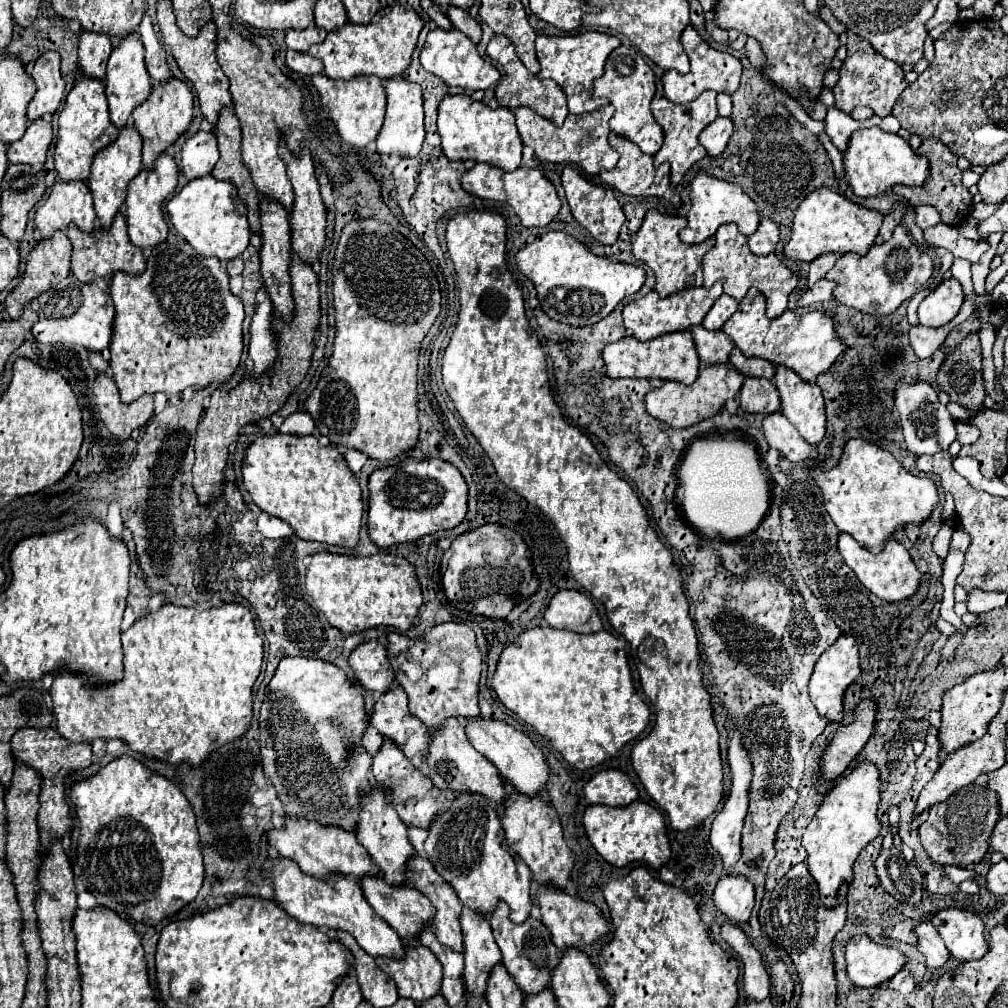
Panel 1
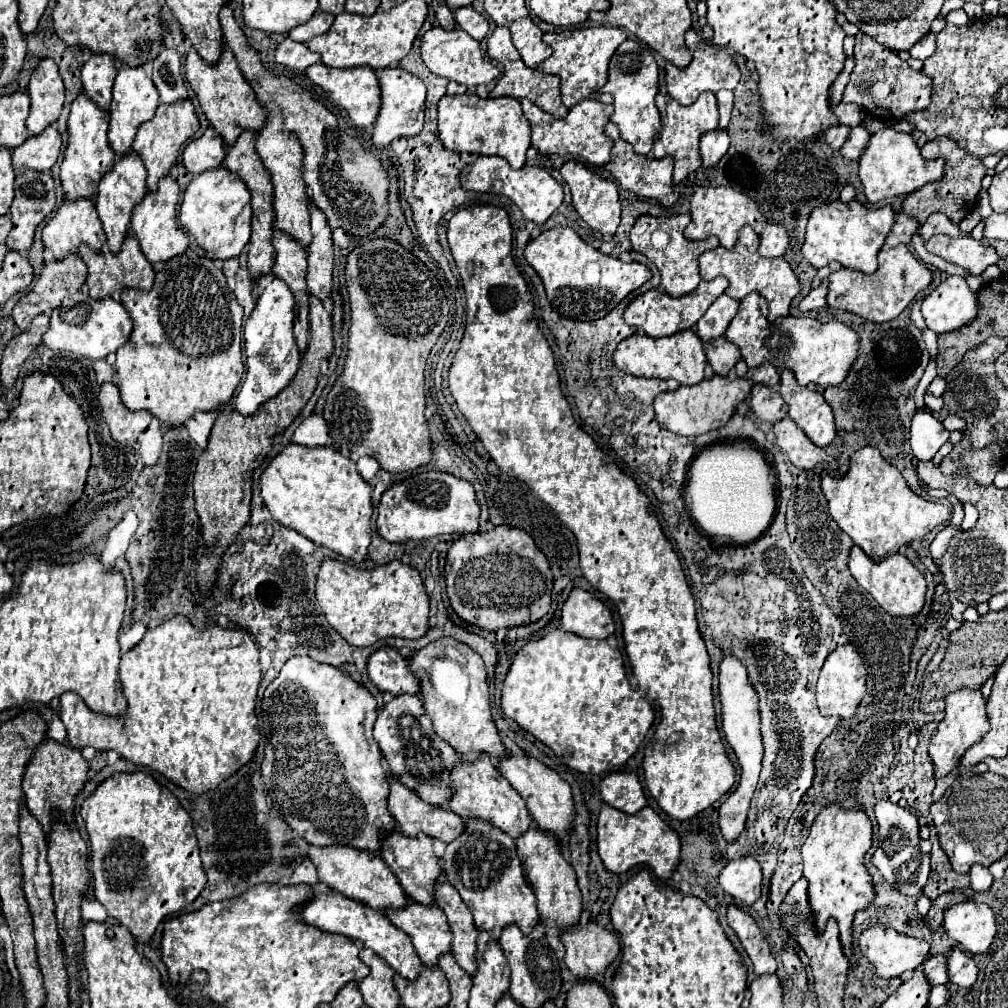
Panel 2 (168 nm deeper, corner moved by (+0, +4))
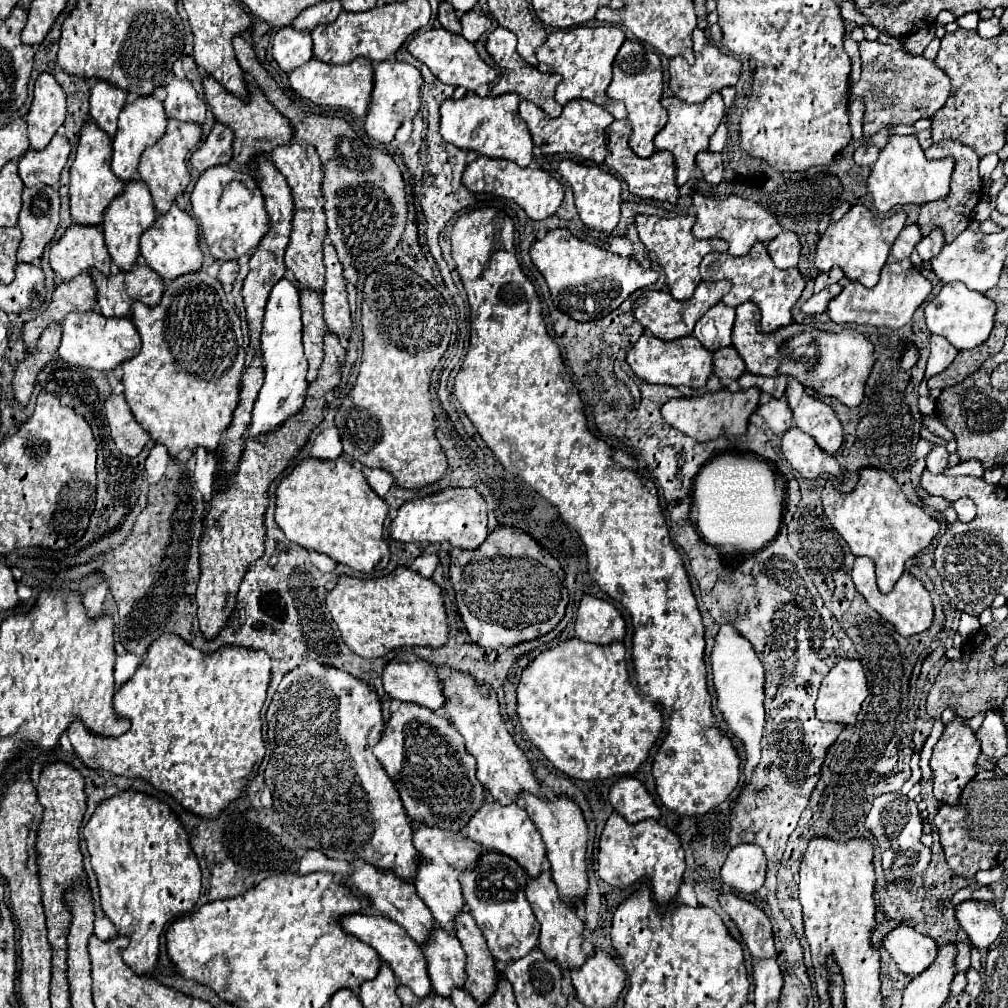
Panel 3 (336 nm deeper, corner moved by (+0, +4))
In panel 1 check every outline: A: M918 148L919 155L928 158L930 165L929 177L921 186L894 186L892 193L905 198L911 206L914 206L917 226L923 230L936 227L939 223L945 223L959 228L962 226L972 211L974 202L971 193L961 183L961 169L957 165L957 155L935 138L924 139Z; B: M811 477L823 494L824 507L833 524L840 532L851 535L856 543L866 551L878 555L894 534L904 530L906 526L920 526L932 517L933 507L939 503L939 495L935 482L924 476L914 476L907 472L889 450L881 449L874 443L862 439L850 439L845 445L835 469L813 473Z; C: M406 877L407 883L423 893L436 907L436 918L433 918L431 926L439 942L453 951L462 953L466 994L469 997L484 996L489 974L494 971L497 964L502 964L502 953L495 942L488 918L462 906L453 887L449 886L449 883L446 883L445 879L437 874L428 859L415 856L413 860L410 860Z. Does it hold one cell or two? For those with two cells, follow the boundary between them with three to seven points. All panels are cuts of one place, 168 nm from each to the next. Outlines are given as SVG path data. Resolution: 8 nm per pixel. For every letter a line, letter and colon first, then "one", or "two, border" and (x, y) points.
A: two, border (915, 208), (919, 205), (930, 205), (940, 215), (942, 221)
B: one
C: two, border (463, 906), (459, 917), (463, 941), (462, 952)

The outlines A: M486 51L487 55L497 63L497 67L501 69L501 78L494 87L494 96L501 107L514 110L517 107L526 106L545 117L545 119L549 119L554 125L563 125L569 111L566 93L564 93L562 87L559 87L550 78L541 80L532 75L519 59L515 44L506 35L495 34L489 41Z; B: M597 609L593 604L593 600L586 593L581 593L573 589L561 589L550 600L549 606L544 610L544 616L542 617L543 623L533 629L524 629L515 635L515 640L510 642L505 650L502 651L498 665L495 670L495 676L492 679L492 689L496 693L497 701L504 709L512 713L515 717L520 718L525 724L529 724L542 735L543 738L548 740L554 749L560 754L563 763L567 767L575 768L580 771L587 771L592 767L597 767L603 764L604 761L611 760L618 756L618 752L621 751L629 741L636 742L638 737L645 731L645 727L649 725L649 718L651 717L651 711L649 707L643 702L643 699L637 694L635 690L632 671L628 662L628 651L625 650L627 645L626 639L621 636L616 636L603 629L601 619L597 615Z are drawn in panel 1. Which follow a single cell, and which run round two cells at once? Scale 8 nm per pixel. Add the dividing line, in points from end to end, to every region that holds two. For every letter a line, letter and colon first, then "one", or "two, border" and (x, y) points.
A: one
B: two, border (543, 623), (545, 622), (555, 628), (571, 630), (582, 634), (603, 630)

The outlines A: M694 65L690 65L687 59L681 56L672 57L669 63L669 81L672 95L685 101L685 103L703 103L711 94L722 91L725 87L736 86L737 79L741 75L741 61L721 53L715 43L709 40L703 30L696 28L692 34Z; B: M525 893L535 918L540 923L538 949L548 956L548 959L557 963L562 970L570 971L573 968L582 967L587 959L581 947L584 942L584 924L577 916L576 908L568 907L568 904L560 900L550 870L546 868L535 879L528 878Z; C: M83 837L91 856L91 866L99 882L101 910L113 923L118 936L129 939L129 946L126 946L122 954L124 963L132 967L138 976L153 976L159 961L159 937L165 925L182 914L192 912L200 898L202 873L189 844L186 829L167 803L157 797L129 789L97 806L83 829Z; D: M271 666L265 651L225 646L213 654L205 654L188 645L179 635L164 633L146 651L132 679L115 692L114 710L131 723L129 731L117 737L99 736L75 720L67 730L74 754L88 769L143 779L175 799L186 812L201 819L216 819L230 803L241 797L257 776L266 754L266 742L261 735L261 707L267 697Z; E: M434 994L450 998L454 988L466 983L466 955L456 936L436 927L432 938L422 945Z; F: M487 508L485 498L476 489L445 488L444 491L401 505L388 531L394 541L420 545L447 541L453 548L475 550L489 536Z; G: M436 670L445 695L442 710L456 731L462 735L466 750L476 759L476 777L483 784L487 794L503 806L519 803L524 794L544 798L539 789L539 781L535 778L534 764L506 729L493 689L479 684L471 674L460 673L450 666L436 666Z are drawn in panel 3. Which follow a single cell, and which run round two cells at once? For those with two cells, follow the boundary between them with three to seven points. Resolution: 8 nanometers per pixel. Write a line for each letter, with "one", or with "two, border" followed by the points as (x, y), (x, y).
A: one
B: one
C: one
D: one
E: one
F: one
G: one

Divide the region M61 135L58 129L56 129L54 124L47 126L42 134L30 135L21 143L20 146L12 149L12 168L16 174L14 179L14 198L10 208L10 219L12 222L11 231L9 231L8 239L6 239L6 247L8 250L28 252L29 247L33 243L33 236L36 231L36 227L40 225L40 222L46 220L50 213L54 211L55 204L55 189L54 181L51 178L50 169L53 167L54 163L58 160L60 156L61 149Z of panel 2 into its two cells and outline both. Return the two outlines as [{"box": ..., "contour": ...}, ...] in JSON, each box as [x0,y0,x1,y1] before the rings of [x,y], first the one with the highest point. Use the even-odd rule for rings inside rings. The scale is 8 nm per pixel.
[{"box":[12,124,61,174],"contour":[[[50,124],[42,134],[30,135],[24,143],[12,149],[12,168],[15,174],[27,170],[50,170],[60,156],[61,137],[55,125]]]},{"box":[6,170,56,253],"contour":[[[27,170],[23,173],[16,174],[14,179],[14,198],[9,214],[12,228],[9,231],[8,239],[6,239],[6,247],[8,247],[8,250],[27,253],[33,243],[36,227],[54,211],[56,206],[56,193],[51,174],[50,170]]]}]

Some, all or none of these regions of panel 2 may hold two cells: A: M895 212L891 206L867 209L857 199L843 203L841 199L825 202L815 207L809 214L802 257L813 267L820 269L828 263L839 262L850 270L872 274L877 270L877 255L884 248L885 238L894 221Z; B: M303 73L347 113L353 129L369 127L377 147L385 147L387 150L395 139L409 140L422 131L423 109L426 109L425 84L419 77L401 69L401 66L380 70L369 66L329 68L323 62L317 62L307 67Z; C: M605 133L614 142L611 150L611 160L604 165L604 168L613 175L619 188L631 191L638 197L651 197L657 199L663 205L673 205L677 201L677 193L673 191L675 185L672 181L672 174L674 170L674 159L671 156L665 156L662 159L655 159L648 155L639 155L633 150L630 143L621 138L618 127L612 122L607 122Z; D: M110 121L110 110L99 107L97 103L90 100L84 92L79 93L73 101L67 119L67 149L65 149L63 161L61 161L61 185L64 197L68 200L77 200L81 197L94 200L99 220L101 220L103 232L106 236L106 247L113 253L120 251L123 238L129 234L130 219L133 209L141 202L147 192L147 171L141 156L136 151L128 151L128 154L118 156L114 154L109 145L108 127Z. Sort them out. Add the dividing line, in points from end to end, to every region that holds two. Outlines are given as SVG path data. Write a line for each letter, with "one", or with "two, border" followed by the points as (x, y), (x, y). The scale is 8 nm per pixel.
A: one
B: two, border (376, 70), (375, 74), (378, 78), (380, 91), (380, 107), (372, 129)
C: one
D: two, border (118, 156), (110, 169), (100, 177), (94, 199)

